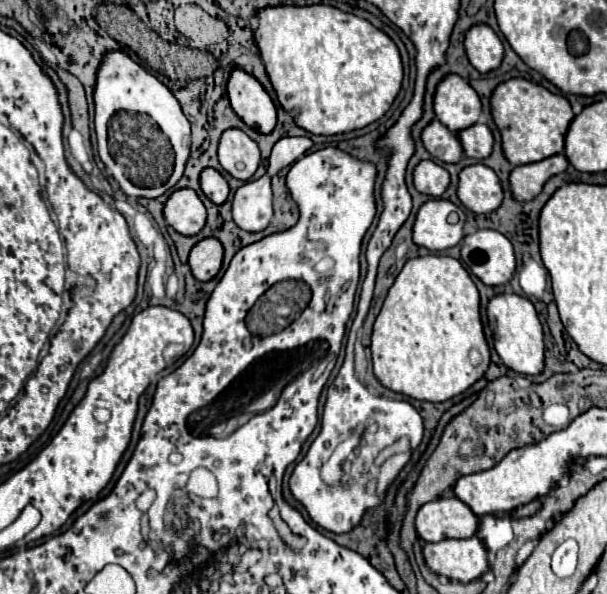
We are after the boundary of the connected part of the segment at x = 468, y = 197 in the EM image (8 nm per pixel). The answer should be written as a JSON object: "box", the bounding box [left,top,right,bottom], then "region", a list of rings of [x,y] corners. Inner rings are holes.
{"box":[457,164,503,214],"region":[[[473,164],[461,170],[457,196],[467,210],[475,214],[491,214],[503,202],[503,188],[489,166]]]}

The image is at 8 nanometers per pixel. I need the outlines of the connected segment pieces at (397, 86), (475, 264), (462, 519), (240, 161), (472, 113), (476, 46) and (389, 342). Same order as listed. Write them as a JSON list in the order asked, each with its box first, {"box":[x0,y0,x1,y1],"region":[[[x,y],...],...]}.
[{"box":[255,6,403,136],"region":[[[279,6],[257,12],[259,28],[255,30],[255,42],[261,50],[271,84],[283,110],[299,110],[295,124],[309,134],[335,136],[353,130],[361,130],[375,120],[383,118],[395,102],[403,84],[403,62],[395,42],[369,24],[363,18],[341,12],[333,6]]]},{"box":[461,230,515,286],"region":[[[477,230],[465,236],[461,262],[487,286],[503,286],[515,272],[513,246],[497,230]]]},{"box":[417,498,479,542],"region":[[[437,498],[419,508],[417,534],[425,542],[443,538],[471,538],[479,528],[479,516],[459,498]]]},{"box":[219,130,261,182],"region":[[[225,130],[219,142],[219,162],[233,178],[247,182],[261,164],[257,144],[241,130]]]},{"box":[435,74,481,132],"region":[[[449,74],[437,86],[435,114],[449,130],[461,132],[479,120],[481,100],[467,80],[457,74]]]},{"box":[465,24,505,74],"region":[[[487,24],[471,26],[471,30],[465,36],[465,52],[469,56],[469,62],[481,74],[497,70],[505,54],[499,36]]]},{"box":[371,254,491,402],"region":[[[437,254],[407,260],[373,326],[371,354],[377,380],[397,394],[425,402],[445,402],[471,388],[491,362],[479,304],[477,286],[459,260]]]}]

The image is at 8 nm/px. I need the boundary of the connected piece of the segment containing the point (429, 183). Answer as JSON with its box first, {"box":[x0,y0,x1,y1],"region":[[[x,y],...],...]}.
{"box":[413,160,451,198],"region":[[[431,160],[419,162],[419,166],[413,172],[415,188],[421,194],[427,194],[427,196],[433,196],[433,198],[439,198],[449,188],[449,182],[451,182],[449,172],[443,166],[431,162]]]}

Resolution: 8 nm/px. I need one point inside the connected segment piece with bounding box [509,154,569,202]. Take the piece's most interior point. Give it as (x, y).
(526, 181)

